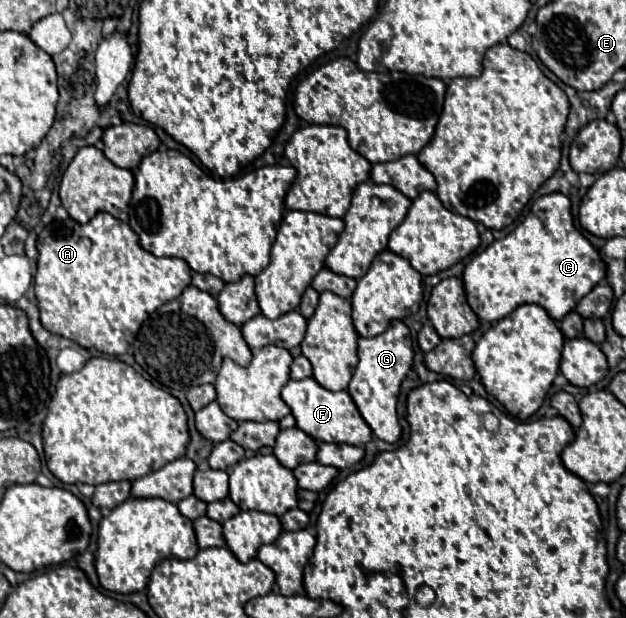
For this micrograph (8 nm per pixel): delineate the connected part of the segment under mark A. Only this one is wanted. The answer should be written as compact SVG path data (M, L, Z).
M97 213L85 225L73 219L57 227L47 225L37 249L35 295L43 327L107 355L123 355L149 313L191 285L191 269L183 259L151 255L141 247L137 233L109 213Z

